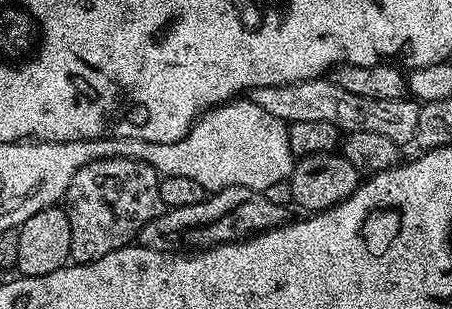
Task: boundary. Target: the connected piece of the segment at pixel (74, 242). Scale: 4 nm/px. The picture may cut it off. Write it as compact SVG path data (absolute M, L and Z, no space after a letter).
M95 159L73 177L65 196L65 210L71 226L71 259L97 263L105 253L128 246L153 217L164 210L159 188L160 174L139 159Z

